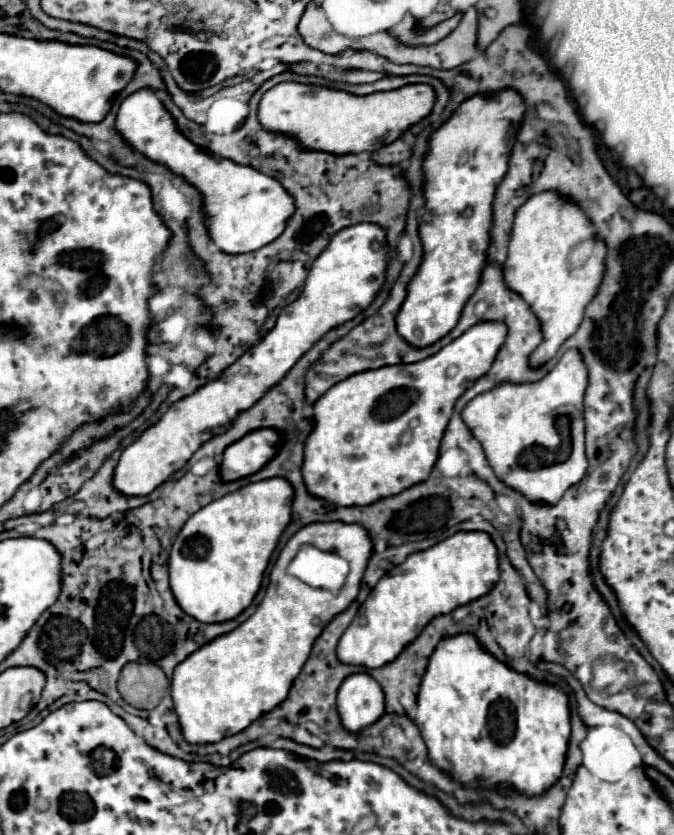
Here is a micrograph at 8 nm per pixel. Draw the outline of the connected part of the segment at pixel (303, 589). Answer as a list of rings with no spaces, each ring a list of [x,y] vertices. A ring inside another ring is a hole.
[[[310,523],[286,543],[270,571],[270,585],[256,613],[234,631],[212,639],[212,643],[206,643],[200,651],[188,655],[174,671],[172,699],[188,743],[216,743],[228,735],[240,733],[286,699],[312,651],[314,639],[334,615],[342,613],[356,599],[370,555],[372,539],[360,523]],[[304,545],[314,545],[348,561],[350,573],[340,593],[334,595],[328,589],[308,587],[286,573],[288,563]]]

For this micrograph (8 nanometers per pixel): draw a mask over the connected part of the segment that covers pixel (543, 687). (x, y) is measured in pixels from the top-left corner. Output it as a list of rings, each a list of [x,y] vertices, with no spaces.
[[[458,633],[452,637],[444,637],[428,661],[426,673],[424,673],[422,683],[420,683],[418,701],[416,701],[416,725],[422,731],[424,743],[428,747],[428,757],[432,759],[432,763],[436,767],[440,767],[442,771],[446,771],[456,781],[462,781],[462,783],[472,785],[472,787],[478,787],[478,785],[514,787],[526,795],[540,795],[548,787],[552,787],[558,781],[558,777],[562,775],[562,767],[564,767],[564,759],[566,759],[566,751],[568,751],[568,739],[570,739],[570,707],[568,707],[568,695],[562,693],[556,685],[552,685],[548,681],[538,681],[526,673],[514,671],[512,667],[508,667],[506,663],[496,659],[490,651],[484,651],[484,647],[476,639],[476,635]]]

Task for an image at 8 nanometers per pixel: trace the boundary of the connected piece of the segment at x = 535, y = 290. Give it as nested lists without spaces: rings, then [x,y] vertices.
[[[558,191],[532,195],[516,211],[508,259],[504,263],[504,281],[512,291],[522,295],[540,319],[544,343],[530,357],[534,367],[552,359],[558,347],[580,327],[584,309],[602,283],[606,251],[604,239],[584,209]]]

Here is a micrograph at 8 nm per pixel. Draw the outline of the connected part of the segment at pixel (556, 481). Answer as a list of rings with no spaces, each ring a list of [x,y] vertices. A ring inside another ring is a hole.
[[[568,349],[556,367],[540,381],[500,383],[474,397],[462,411],[462,419],[480,439],[488,463],[496,475],[532,503],[556,503],[564,491],[576,485],[586,469],[584,451],[584,391],[588,387],[588,367],[578,349]],[[530,445],[536,445],[536,469],[530,469]]]

